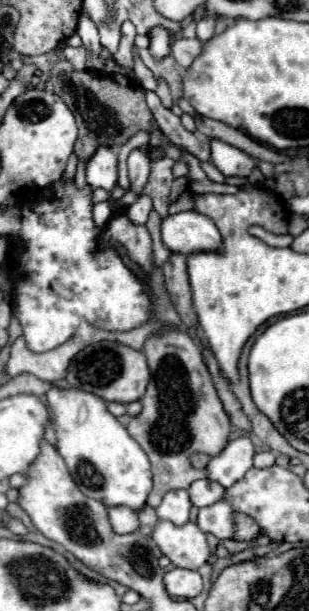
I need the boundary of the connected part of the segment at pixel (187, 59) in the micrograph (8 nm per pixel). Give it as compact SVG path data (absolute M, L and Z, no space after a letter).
M177 39L173 43L173 57L179 65L189 67L203 51L203 43L199 39Z

